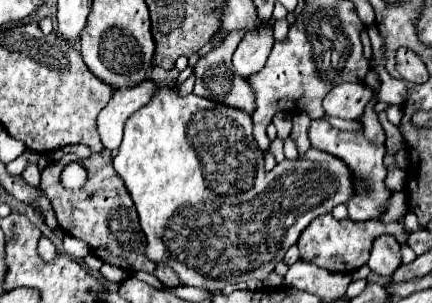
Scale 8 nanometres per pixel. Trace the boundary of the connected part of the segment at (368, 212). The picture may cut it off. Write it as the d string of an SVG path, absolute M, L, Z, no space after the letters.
M325 117L311 121L309 141L311 141L311 147L327 151L327 153L343 159L349 165L349 169L353 171L353 177L355 177L355 199L351 199L347 203L347 207L349 207L349 219L353 219L353 221L377 219L381 215L381 211L383 211L385 201L391 195L389 191L385 191L385 185L383 185L383 179L387 175L387 169L383 165L385 147L383 145L371 145L363 137L361 131L339 131L339 129L331 127Z

